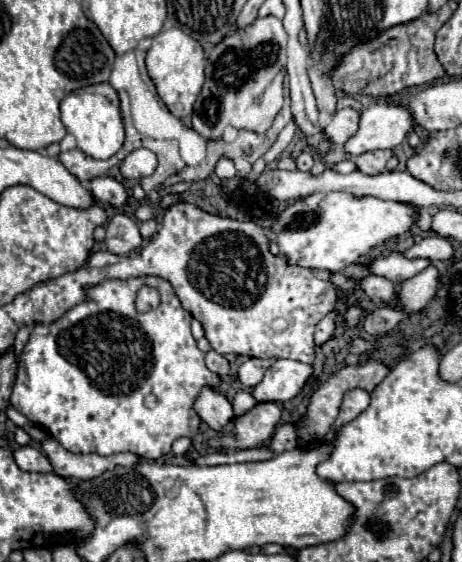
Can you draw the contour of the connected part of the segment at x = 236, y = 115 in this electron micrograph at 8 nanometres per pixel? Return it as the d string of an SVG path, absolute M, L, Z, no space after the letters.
M260 17L252 25L224 37L208 61L206 83L192 115L192 127L206 139L222 137L226 125L264 133L270 129L282 107L282 81L286 75L286 43L288 35L276 17Z

